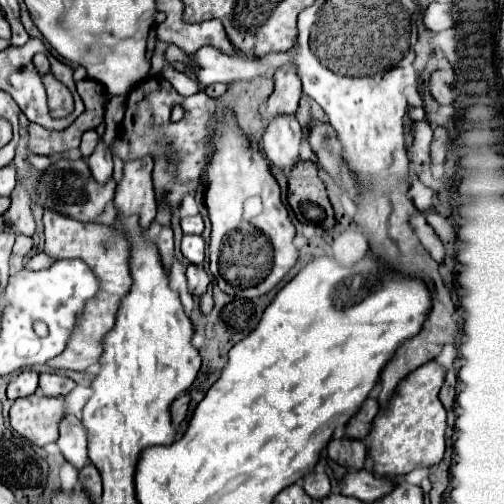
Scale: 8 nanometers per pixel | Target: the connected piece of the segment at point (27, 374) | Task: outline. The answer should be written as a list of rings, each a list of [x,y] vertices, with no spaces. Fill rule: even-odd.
[[[21,371],[7,387],[9,401],[15,401],[17,397],[29,397],[39,387],[39,375],[35,371]]]

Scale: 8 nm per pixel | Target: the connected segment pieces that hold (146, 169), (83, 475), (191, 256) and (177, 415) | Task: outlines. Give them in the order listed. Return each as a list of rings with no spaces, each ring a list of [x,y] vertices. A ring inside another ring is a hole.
[[[149,155],[139,161],[125,161],[123,177],[115,193],[115,209],[123,215],[139,215],[143,227],[149,227],[157,211],[151,171],[153,159],[149,159]]]
[[[89,463],[81,469],[79,483],[81,483],[81,487],[85,487],[85,491],[89,491],[93,501],[101,499],[101,473],[93,463]]]
[[[183,235],[181,251],[183,251],[183,255],[185,255],[193,265],[203,265],[205,243],[203,243],[203,239],[201,239],[199,235]]]
[[[181,395],[177,401],[171,403],[171,421],[173,425],[177,427],[183,419],[185,419],[185,413],[187,413],[187,405],[189,405],[189,395]]]

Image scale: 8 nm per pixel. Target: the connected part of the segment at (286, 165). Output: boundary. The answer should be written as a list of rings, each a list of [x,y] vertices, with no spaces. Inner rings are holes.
[[[279,115],[269,121],[263,135],[265,157],[281,167],[289,175],[291,167],[299,161],[299,143],[301,143],[301,125],[295,115]]]

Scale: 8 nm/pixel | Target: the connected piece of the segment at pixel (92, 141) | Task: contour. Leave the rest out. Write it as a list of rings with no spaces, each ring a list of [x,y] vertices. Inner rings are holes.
[[[87,131],[85,135],[83,135],[83,139],[81,139],[81,155],[87,159],[91,153],[93,153],[93,149],[97,147],[97,143],[99,143],[99,135],[97,135],[97,131]]]

